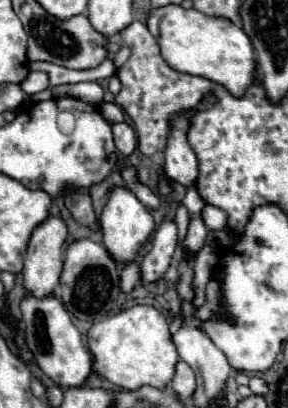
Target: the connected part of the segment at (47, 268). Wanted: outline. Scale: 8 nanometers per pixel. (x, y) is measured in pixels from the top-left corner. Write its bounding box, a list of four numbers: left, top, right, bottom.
[22,215,66,299]

